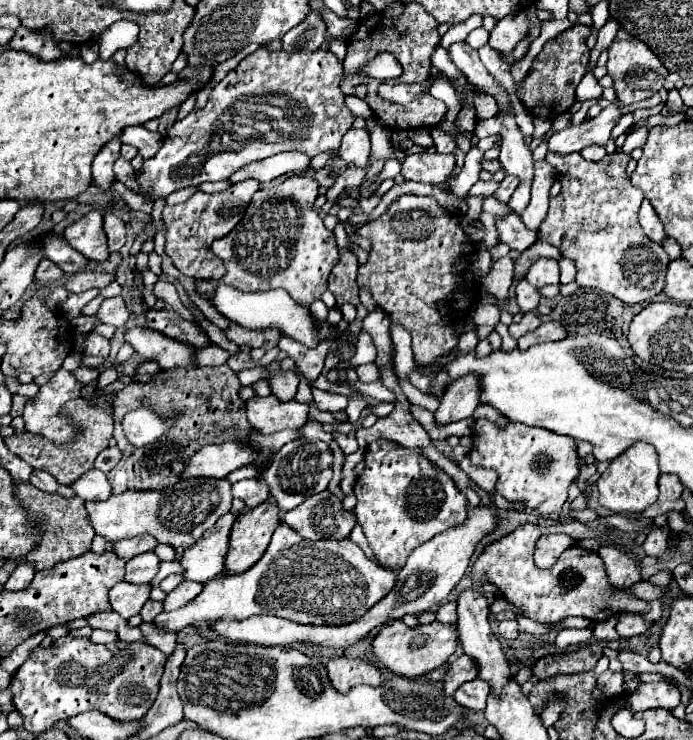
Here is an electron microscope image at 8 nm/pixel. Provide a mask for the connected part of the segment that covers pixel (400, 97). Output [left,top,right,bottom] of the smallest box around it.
[378,74,436,106]

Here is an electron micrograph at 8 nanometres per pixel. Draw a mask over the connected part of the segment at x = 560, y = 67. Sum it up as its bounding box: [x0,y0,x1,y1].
[516,24,590,120]

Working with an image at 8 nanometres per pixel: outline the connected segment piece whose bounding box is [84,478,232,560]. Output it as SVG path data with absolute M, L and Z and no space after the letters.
M186 478L176 486L150 492L124 492L110 494L110 498L100 502L84 502L88 520L96 534L104 536L106 542L116 542L132 538L138 534L150 534L162 544L170 544L176 550L176 560L182 552L192 546L220 516L224 516L232 506L230 482L216 478Z

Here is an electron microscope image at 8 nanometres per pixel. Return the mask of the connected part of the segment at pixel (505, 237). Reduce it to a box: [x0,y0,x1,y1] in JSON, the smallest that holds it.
[494,212,538,252]

